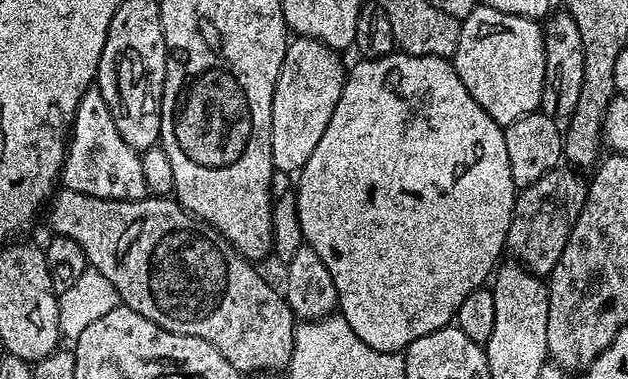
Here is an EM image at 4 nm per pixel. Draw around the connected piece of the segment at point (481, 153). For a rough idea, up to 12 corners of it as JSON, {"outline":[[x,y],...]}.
{"outline":[[449,59],[349,69],[294,192],[372,350],[504,256],[503,125]]}

